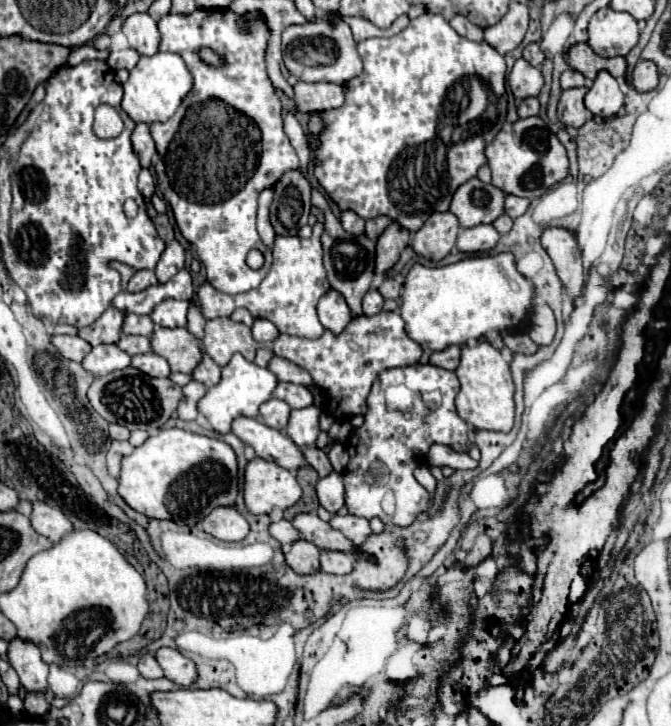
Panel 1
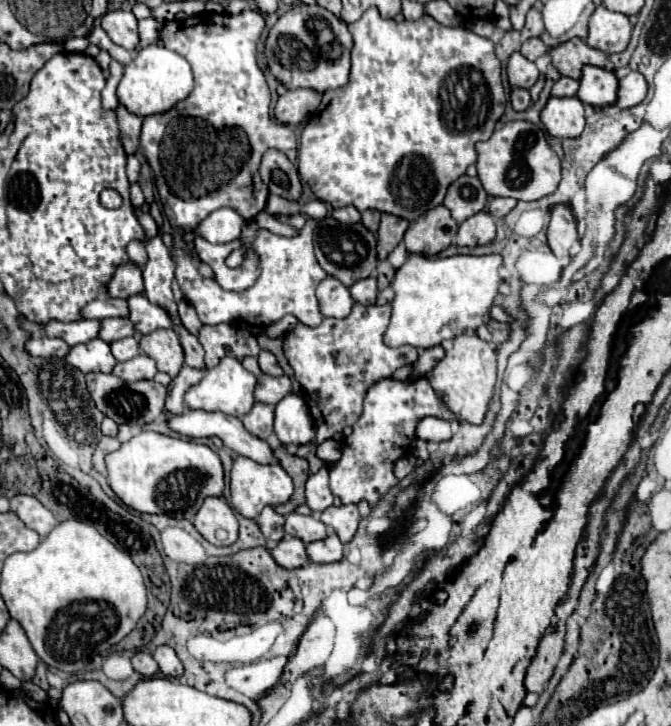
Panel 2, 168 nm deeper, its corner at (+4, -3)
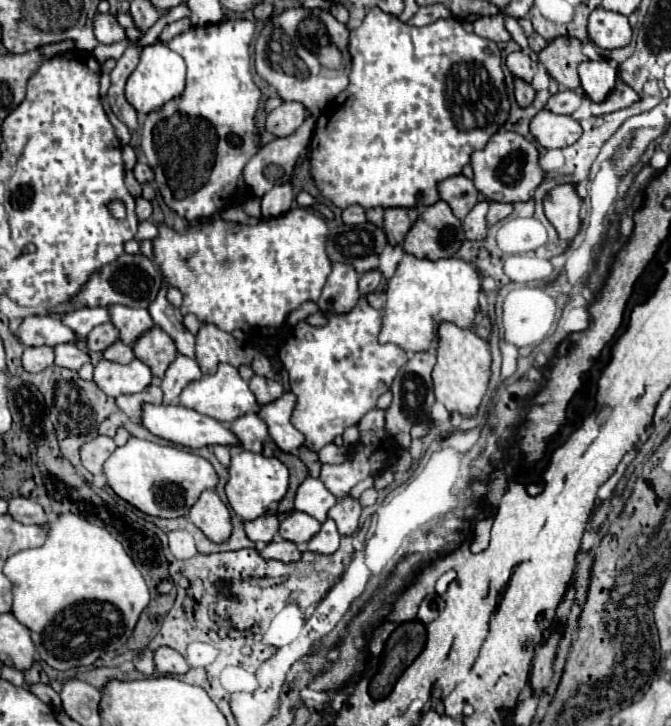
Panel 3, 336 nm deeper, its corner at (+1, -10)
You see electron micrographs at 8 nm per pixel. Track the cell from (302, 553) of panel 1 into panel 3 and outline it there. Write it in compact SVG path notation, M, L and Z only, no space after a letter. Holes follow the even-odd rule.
M272 540L258 554L262 558L272 558L272 560L280 560L280 562L296 562L300 558L298 546L288 540Z

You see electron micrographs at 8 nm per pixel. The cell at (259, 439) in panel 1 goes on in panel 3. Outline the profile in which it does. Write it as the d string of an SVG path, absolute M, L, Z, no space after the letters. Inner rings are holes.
M160 404L160 406L144 406L144 414L142 414L142 426L158 436L164 438L168 442L174 444L182 444L186 448L202 448L208 444L224 444L224 446L238 446L236 436L218 420L210 418L210 416L202 416L196 410L188 410L184 406L178 404Z

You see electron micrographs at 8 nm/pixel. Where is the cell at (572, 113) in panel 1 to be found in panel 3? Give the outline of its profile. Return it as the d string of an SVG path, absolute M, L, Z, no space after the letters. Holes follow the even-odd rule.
M540 110L530 122L530 134L544 148L566 148L580 138L582 128L572 116L558 116L550 110Z

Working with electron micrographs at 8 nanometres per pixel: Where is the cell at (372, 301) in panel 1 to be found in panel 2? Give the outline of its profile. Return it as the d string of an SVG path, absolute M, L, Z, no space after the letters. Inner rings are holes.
M367 277L367 279L357 281L351 287L351 297L353 297L355 303L373 305L375 299L377 299L377 281L375 281L375 277Z

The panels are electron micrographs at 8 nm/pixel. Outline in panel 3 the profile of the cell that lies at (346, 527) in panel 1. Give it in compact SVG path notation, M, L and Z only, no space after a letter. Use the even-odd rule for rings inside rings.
M342 498L336 502L336 506L330 508L328 518L332 518L338 526L338 532L342 536L350 536L358 530L358 518L360 518L360 502L356 498Z

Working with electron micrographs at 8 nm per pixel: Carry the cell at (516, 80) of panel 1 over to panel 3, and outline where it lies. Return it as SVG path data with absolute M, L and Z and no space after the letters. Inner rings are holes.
M522 50L508 54L506 66L508 66L508 70L510 70L514 76L518 76L518 78L522 78L522 80L526 80L526 82L532 82L534 74L538 72L538 62L532 60L532 58L530 58L526 52L522 52Z

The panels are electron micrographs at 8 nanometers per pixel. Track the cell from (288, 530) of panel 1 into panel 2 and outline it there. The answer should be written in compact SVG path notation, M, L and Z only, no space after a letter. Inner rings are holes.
M265 507L265 509L259 513L257 525L259 525L261 533L263 533L267 539L271 539L271 541L281 541L281 539L285 537L285 529L283 529L285 517L277 515L277 513L273 511L273 507Z

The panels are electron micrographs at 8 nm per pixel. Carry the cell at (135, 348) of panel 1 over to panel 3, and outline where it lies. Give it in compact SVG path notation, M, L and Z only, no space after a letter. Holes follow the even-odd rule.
M120 340L114 342L112 346L108 346L108 350L104 350L104 358L110 362L118 362L118 364L128 364L134 360L134 352L132 346L122 344Z

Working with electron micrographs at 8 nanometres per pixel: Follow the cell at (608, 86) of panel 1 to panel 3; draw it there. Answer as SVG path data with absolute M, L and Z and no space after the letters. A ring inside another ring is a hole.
M586 60L580 64L578 74L582 80L584 92L594 102L602 102L608 96L608 92L614 88L618 70L614 68L614 64L610 60L598 60L598 62Z

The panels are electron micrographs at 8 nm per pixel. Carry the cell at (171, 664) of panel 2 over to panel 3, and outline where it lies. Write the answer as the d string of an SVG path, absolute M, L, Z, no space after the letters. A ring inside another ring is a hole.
M160 646L154 652L154 666L160 674L186 674L190 668L184 656L168 646Z

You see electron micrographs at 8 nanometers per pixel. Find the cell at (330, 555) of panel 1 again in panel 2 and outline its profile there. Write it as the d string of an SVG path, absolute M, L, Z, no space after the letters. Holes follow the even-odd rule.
M329 529L327 537L307 545L307 555L313 563L339 563L343 559L343 545L335 531Z

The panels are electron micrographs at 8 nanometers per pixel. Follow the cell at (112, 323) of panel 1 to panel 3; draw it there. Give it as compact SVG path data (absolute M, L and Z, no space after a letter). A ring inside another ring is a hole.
M50 314L24 318L16 336L22 342L22 346L56 346L62 342L76 340L74 332Z

